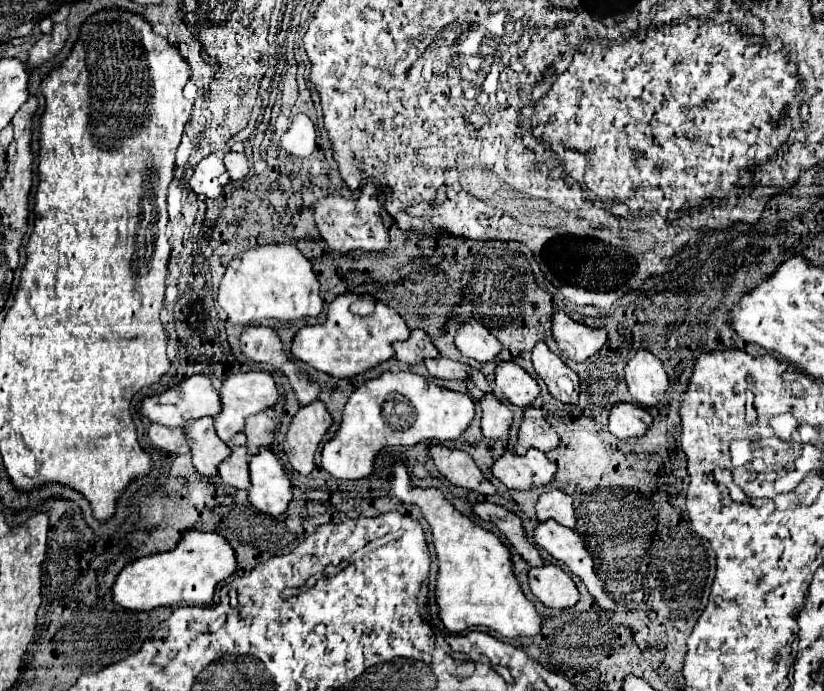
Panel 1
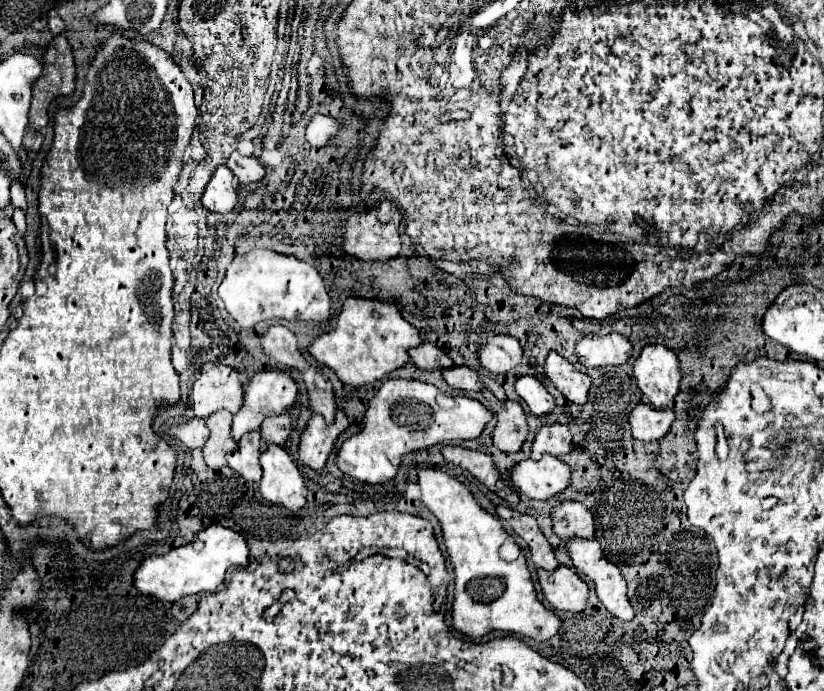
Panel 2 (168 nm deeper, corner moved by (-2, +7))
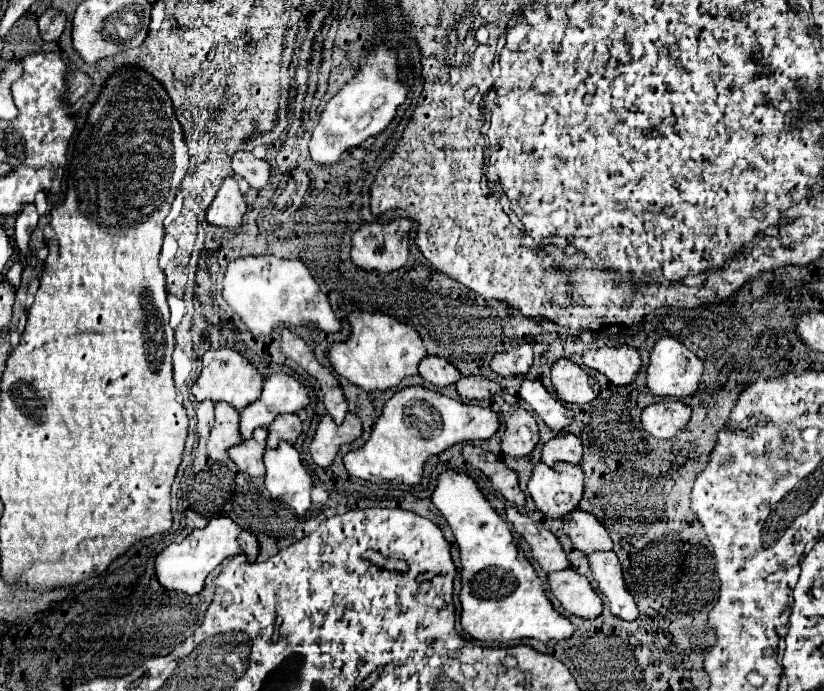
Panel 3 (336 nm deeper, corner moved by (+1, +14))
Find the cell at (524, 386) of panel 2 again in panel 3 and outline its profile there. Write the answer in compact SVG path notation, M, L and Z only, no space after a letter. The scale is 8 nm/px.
M523 380L519 396L531 404L533 412L541 416L541 420L553 430L553 432L563 432L571 422L573 422L573 412L565 408L557 398L553 398L543 384L537 380Z

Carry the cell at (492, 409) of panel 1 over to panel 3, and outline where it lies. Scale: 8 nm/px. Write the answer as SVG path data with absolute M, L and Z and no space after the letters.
M515 406L511 414L505 416L505 434L501 440L503 454L513 458L529 456L537 446L537 442L539 442L539 428L535 418L521 406Z

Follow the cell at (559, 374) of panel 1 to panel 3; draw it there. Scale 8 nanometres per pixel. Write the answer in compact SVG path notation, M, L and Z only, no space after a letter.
M561 358L551 370L551 382L557 396L565 402L587 404L599 396L599 384L575 362Z

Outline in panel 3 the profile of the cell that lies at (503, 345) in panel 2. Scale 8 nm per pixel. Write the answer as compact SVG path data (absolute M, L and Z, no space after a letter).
M523 344L523 346L513 346L509 352L497 354L491 360L491 370L503 378L523 376L529 372L531 364L533 364L533 348L529 344Z

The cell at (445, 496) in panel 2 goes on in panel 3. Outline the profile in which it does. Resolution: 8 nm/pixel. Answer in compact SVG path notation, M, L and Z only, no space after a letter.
M447 470L439 476L433 504L449 522L461 550L463 588L461 588L461 626L481 642L509 642L535 638L541 642L571 638L575 626L561 616L545 594L535 568L517 548L507 522L495 512L475 480L467 474Z

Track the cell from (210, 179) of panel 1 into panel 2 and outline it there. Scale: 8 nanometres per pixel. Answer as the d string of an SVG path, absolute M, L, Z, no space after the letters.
M218 165L202 193L202 205L210 211L226 213L236 207L236 189L232 187L232 171L226 165Z

